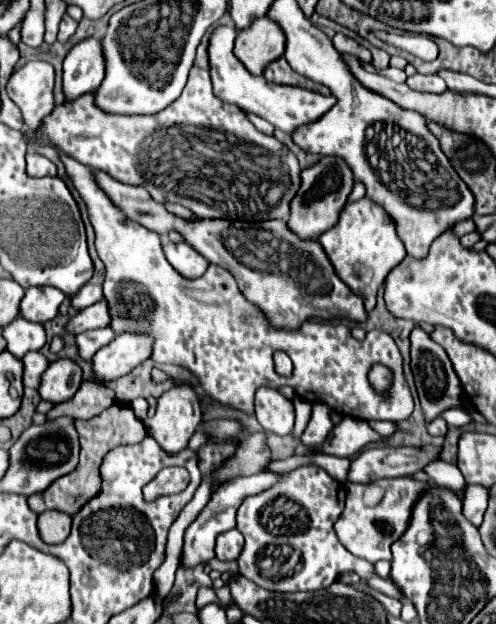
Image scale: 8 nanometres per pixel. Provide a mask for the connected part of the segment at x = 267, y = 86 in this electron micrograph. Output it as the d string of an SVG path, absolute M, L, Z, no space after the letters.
M219 25L209 37L209 47L207 47L209 71L211 71L213 91L221 101L233 103L247 113L255 113L285 133L293 133L297 127L319 119L325 111L329 111L337 103L337 99L333 95L325 97L321 93L315 93L315 91L309 91L303 87L277 85L277 83L269 83L263 77L251 75L243 67L243 63L233 55L235 37L237 37L237 31L227 25Z

